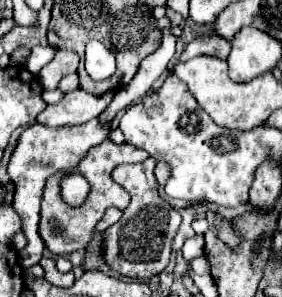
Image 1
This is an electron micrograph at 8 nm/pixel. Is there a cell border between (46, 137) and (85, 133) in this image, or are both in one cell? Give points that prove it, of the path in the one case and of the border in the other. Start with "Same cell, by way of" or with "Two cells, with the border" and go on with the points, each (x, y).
Same cell, by way of (65, 144)

